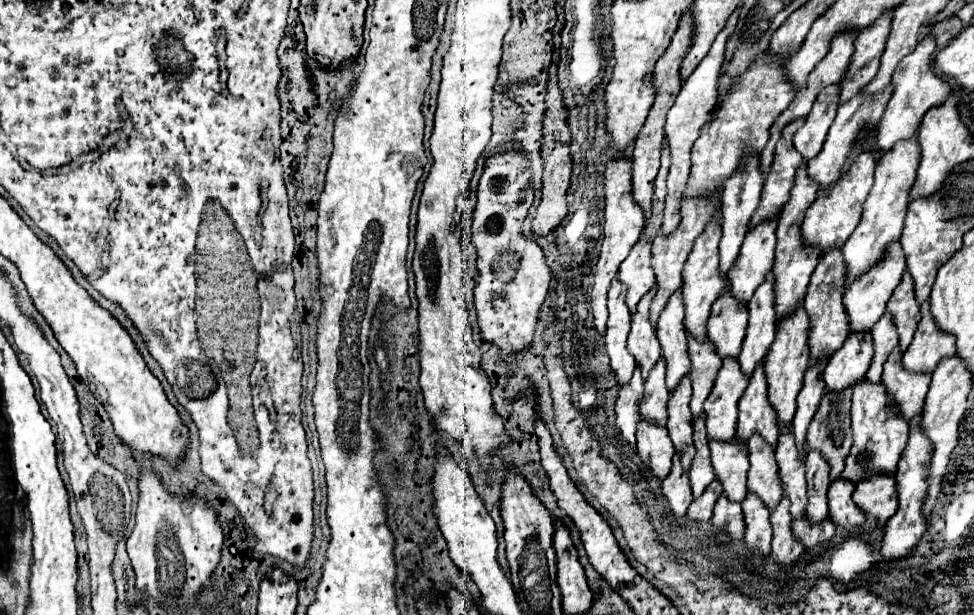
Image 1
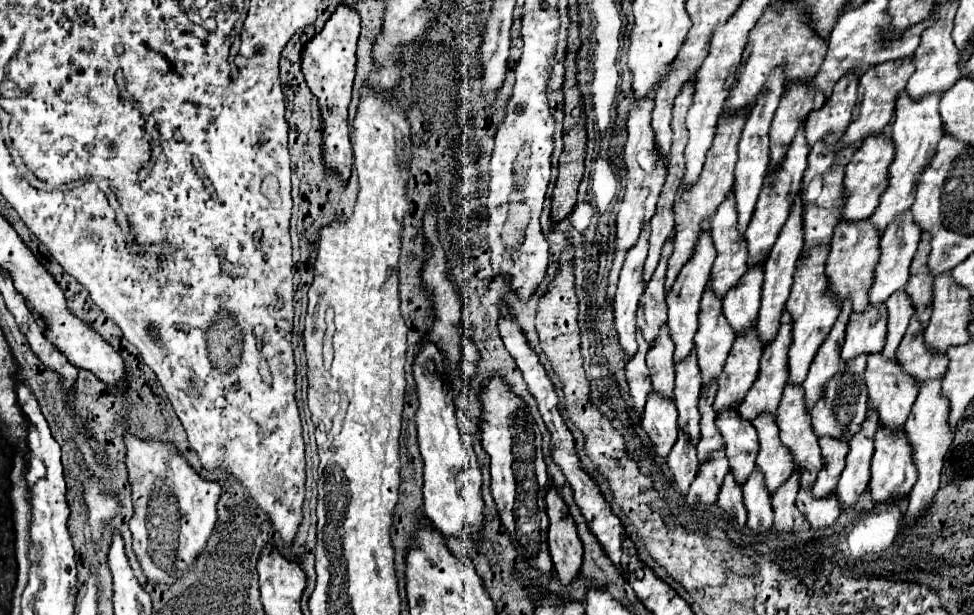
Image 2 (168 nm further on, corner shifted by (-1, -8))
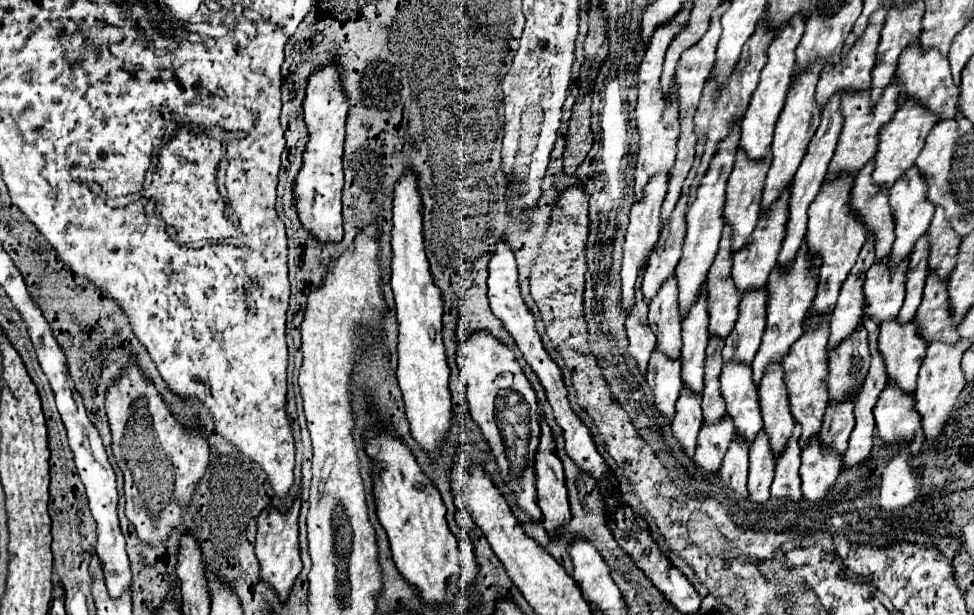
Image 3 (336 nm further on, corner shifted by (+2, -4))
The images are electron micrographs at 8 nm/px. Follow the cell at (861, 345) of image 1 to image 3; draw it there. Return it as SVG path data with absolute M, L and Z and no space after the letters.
M879 264L879 268L873 266L871 270L867 270L863 284L865 306L859 326L863 326L867 320L883 324L885 320L893 320L899 314L899 308L903 304L905 270L907 264L903 264L903 268L895 268L895 272L883 272L883 264Z

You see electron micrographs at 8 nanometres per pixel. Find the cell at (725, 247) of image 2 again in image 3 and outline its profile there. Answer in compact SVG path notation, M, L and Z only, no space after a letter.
M737 152L735 156L735 166L727 180L727 198L725 198L725 208L723 208L723 222L731 226L731 252L733 254L739 252L747 244L759 220L759 192L763 190L763 180L765 180L769 162L771 162L771 156L767 156L767 164L751 164L751 160L743 156L743 152Z

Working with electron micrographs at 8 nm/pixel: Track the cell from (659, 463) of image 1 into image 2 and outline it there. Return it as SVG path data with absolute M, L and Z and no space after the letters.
M650 392L642 416L642 428L648 432L656 454L666 458L678 436L678 410L674 408L674 398L662 400Z

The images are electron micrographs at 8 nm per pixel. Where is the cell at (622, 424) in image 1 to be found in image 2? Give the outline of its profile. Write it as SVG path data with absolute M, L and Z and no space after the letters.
M638 330L638 352L634 358L626 364L626 378L630 384L630 396L634 400L634 412L642 414L646 396L650 392L650 372L646 368L646 352L650 350L650 344L644 342L642 332Z

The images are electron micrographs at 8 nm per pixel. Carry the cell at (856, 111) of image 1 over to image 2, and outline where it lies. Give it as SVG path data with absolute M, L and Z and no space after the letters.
M912 56L896 60L896 62L886 62L886 64L878 64L874 68L870 68L870 72L864 72L860 76L860 102L858 102L858 110L854 114L852 124L848 126L846 134L842 136L844 144L854 144L856 140L864 138L864 136L874 136L874 134L882 134L886 124L892 120L894 114L894 106L896 106L896 98L898 92L906 88L906 80L908 76L914 72L914 62Z

